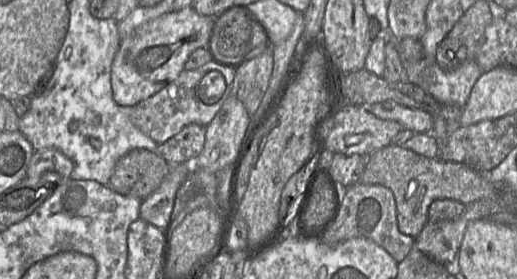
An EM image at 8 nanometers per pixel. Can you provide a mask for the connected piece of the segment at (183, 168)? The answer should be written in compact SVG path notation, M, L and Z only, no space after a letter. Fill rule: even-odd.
M194 162L170 165L170 171L158 189L142 201L140 218L161 230L170 225L176 192L193 167Z

